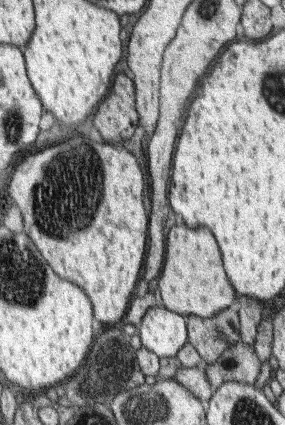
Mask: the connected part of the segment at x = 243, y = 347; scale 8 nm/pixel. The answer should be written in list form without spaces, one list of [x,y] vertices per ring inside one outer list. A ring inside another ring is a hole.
[[[238,341],[214,363],[203,364],[203,367],[210,388],[215,391],[230,381],[254,385],[260,376],[262,364],[253,346]]]

